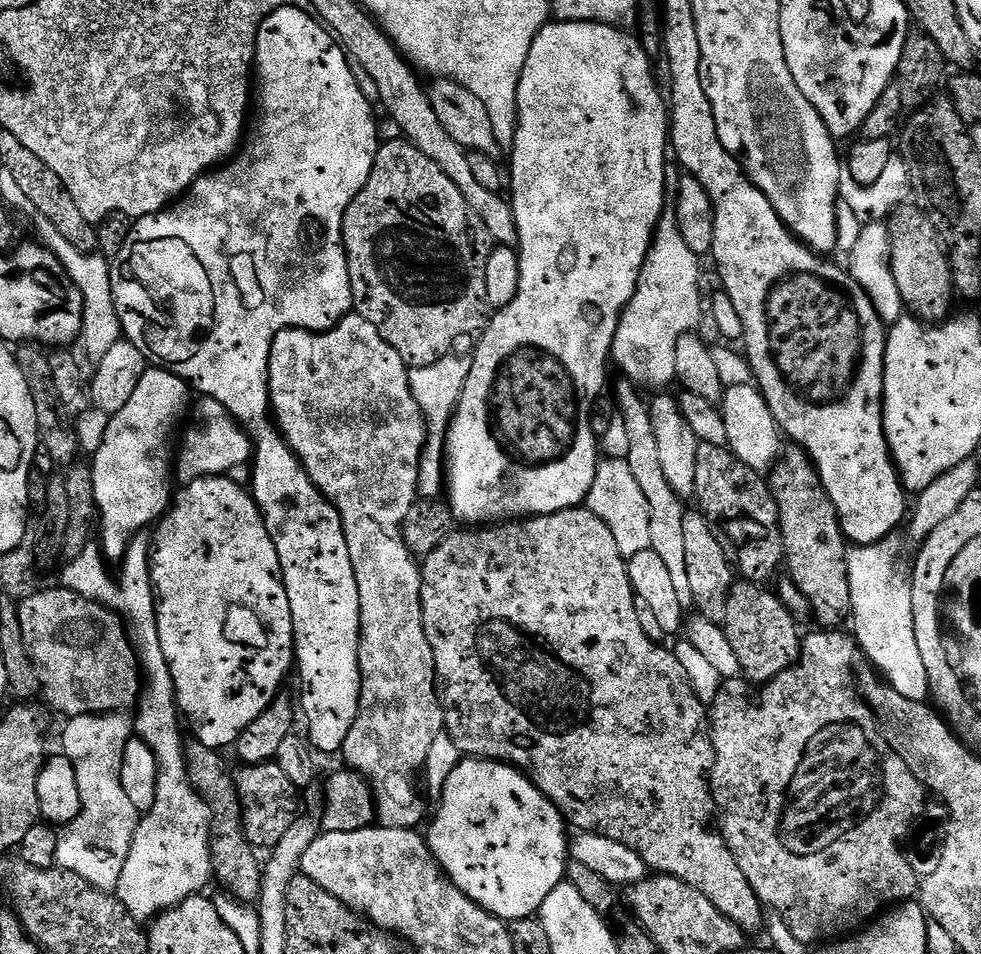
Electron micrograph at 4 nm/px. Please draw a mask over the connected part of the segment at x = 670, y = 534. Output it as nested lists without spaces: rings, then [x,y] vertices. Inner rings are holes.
[[[620,378],[620,381],[617,382],[616,392],[614,391],[614,403],[616,405],[618,419],[626,426],[627,440],[630,442],[630,452],[627,462],[649,507],[650,550],[654,554],[658,554],[658,558],[662,558],[662,562],[666,565],[671,575],[672,584],[675,587],[676,593],[678,593],[678,602],[682,602],[684,605],[688,606],[692,603],[692,595],[690,594],[690,581],[686,575],[686,549],[684,527],[682,527],[686,505],[684,505],[685,501],[682,497],[678,494],[674,494],[674,489],[670,487],[670,482],[666,482],[666,474],[662,471],[660,455],[658,455],[658,441],[654,439],[654,422],[652,421],[652,415],[650,414],[646,400],[643,400],[640,395],[642,395],[641,389],[633,384],[631,380]]]

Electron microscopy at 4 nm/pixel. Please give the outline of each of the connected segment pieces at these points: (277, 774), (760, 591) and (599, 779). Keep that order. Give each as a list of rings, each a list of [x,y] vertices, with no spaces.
[[[275,762],[245,764],[234,772],[236,793],[240,796],[240,811],[244,822],[244,836],[257,850],[271,850],[285,836],[302,812],[302,792],[286,778],[282,766]]]
[[[751,582],[733,583],[726,598],[726,618],[722,625],[726,638],[730,638],[730,647],[738,657],[743,679],[756,686],[767,684],[800,659],[802,631],[796,625],[799,624],[797,617],[775,591],[767,592],[766,589]]]
[[[581,506],[579,508],[567,508],[549,516],[533,516],[521,519],[519,522],[500,522],[495,526],[476,526],[471,530],[464,531],[468,532],[453,530],[442,542],[442,546],[438,546],[438,550],[434,550],[434,554],[423,557],[420,569],[420,577],[422,578],[422,594],[420,597],[422,598],[422,610],[424,611],[424,625],[426,626],[426,638],[430,638],[430,646],[434,650],[436,686],[440,693],[440,704],[444,707],[444,732],[452,739],[454,746],[458,746],[458,750],[465,757],[478,760],[499,760],[500,763],[511,764],[513,768],[518,768],[525,774],[530,773],[532,781],[544,791],[544,797],[560,811],[560,815],[564,817],[571,827],[573,824],[576,830],[580,832],[597,832],[606,838],[614,838],[614,842],[622,842],[622,846],[630,846],[630,850],[634,850],[634,854],[638,854],[638,858],[642,858],[644,865],[653,873],[661,876],[673,876],[690,886],[694,886],[694,890],[698,890],[698,894],[706,894],[706,898],[710,898],[710,903],[722,914],[726,914],[726,918],[730,918],[730,922],[734,922],[734,926],[738,926],[744,933],[752,934],[752,932],[758,931],[759,928],[761,931],[766,924],[766,909],[760,903],[758,896],[754,894],[750,882],[746,882],[746,874],[742,874],[730,846],[726,846],[723,836],[714,827],[714,813],[717,811],[717,807],[715,800],[712,798],[712,785],[709,777],[711,777],[714,770],[716,755],[712,745],[709,709],[698,698],[698,694],[694,694],[694,686],[690,686],[690,678],[686,678],[686,669],[682,666],[682,662],[678,662],[675,651],[668,649],[667,652],[663,643],[651,641],[646,636],[645,631],[642,630],[635,610],[636,594],[632,591],[628,562],[623,554],[619,552],[618,544],[614,540],[614,534],[611,533],[610,526],[602,518],[596,517],[587,506]]]

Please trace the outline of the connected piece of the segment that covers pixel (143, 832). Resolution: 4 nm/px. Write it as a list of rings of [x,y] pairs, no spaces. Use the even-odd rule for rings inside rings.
[[[145,530],[132,539],[123,560],[119,561],[120,577],[115,580],[108,573],[103,551],[96,542],[89,542],[82,554],[71,557],[61,574],[59,583],[78,594],[82,598],[90,598],[90,602],[98,602],[103,608],[117,612],[123,618],[128,629],[128,636],[136,648],[136,657],[140,660],[142,687],[140,699],[134,709],[135,739],[146,742],[150,750],[154,750],[154,758],[158,762],[158,790],[154,806],[139,817],[134,842],[130,842],[130,854],[126,858],[126,866],[122,866],[122,874],[118,878],[115,890],[116,899],[126,906],[130,915],[141,922],[151,922],[168,908],[181,904],[186,898],[203,893],[208,880],[213,879],[212,859],[210,858],[210,818],[208,803],[200,797],[196,787],[188,777],[188,767],[184,757],[186,736],[180,733],[182,713],[176,707],[176,687],[170,674],[170,666],[166,662],[166,653],[162,650],[162,638],[158,638],[158,618],[156,617],[156,592],[152,588],[152,538],[153,533]]]

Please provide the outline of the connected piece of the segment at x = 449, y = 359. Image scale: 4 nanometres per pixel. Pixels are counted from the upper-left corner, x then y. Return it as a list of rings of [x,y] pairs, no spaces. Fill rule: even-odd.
[[[449,354],[430,366],[411,369],[410,390],[414,394],[414,402],[424,415],[428,424],[428,440],[424,443],[424,453],[420,459],[418,474],[418,496],[421,500],[439,500],[446,492],[446,441],[448,427],[452,424],[452,415],[456,413],[456,404],[460,401],[462,390],[466,386],[466,378],[470,378],[471,359]]]

